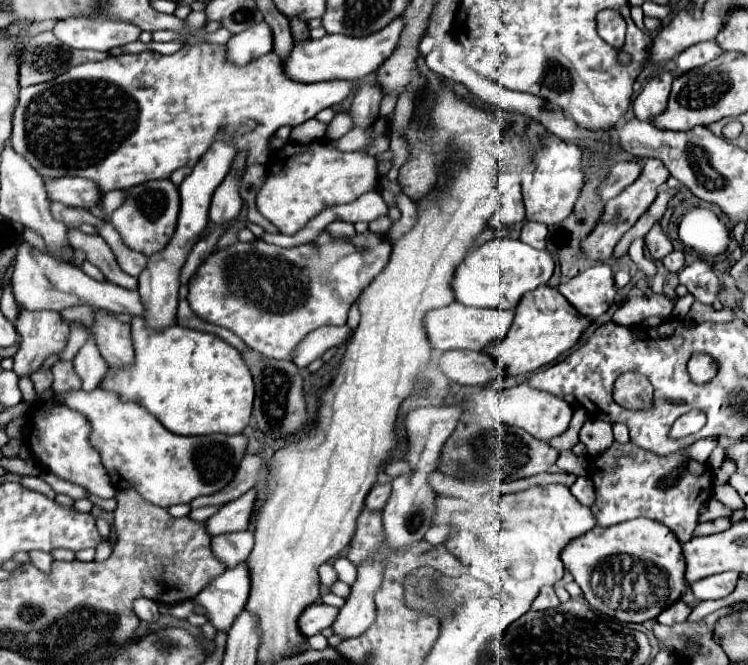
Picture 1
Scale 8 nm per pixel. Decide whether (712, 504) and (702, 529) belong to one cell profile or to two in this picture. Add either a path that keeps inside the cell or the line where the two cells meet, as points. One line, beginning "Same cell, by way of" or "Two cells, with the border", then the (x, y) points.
Two cells, with the border (700, 522), (709, 522), (718, 518), (727, 518), (731, 520)

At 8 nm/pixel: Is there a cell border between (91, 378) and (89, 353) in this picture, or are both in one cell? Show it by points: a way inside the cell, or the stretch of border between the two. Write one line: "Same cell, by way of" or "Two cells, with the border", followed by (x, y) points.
Same cell, by way of (92, 366)

